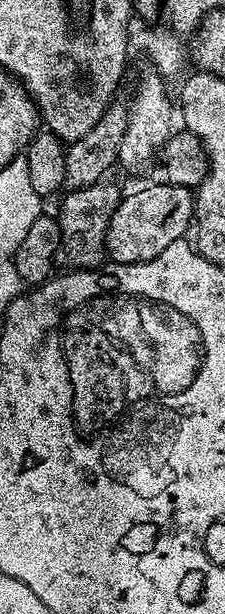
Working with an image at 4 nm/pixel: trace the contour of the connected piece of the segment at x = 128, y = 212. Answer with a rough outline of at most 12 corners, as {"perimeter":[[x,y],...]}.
{"perimeter":[[166,181],[126,194],[108,258],[156,258],[188,234],[194,192]]}

